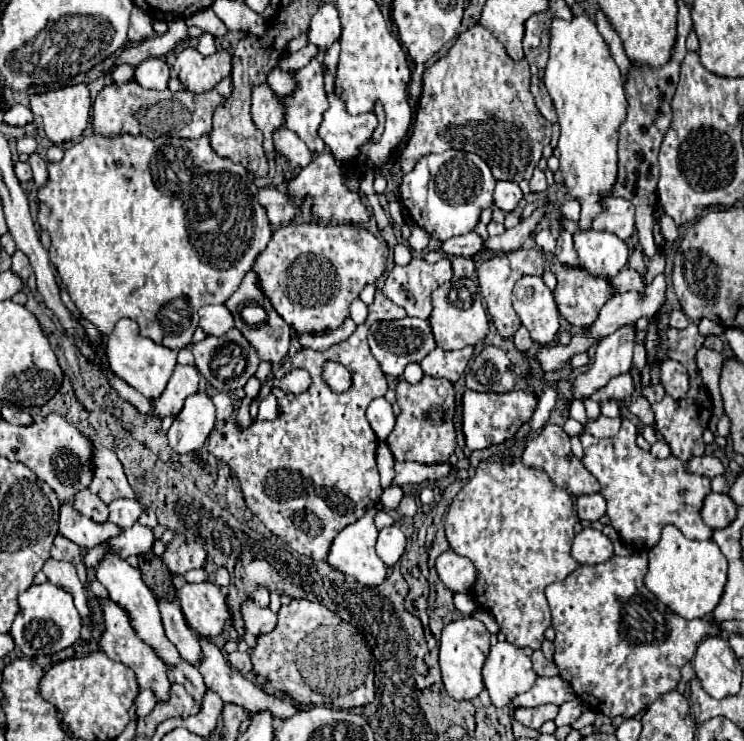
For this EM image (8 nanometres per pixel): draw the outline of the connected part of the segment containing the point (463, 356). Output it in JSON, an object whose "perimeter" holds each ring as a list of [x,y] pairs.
{"perimeter":[[[435,347],[419,365],[425,375],[447,379],[455,383],[463,373],[473,355],[473,347],[463,347],[457,351],[443,351],[441,347]]]}

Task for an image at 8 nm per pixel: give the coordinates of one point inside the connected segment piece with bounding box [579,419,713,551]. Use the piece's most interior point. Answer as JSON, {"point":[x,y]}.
{"point":[643,494]}

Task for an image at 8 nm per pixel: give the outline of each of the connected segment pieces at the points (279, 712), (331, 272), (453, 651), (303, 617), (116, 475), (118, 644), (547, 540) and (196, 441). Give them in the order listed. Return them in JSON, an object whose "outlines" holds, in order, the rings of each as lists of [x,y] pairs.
{"outlines":[[[[201,639],[201,647],[203,647],[203,653],[205,653],[205,659],[201,661],[199,671],[201,671],[203,679],[205,679],[205,685],[207,685],[209,689],[213,689],[225,703],[241,705],[241,707],[245,707],[251,715],[255,715],[257,711],[271,711],[271,715],[273,715],[273,717],[279,717],[279,719],[289,719],[289,717],[293,717],[293,715],[299,711],[291,701],[283,699],[283,697],[277,697],[277,695],[265,693],[259,685],[255,685],[253,681],[245,679],[237,669],[231,669],[229,663],[227,663],[227,659],[225,659],[225,655],[223,655],[223,651],[221,651],[217,645],[213,645],[213,643]]],[[[289,223],[283,227],[283,235],[273,235],[267,249],[253,263],[257,271],[259,287],[265,291],[273,309],[289,323],[297,333],[321,335],[325,329],[335,329],[349,315],[349,303],[359,297],[367,283],[375,283],[387,263],[387,243],[377,239],[367,229],[355,225],[317,225],[317,223]]],[[[463,617],[459,621],[453,621],[445,625],[441,633],[441,649],[439,649],[439,665],[443,683],[447,689],[447,695],[457,701],[471,701],[479,697],[479,693],[485,689],[481,667],[489,655],[489,631],[485,625],[475,617]]],[[[271,591],[269,609],[273,613],[279,611],[277,627],[267,635],[259,635],[251,651],[253,671],[257,675],[267,677],[277,691],[287,693],[299,705],[331,703],[351,709],[375,699],[371,647],[351,623],[345,623],[325,605],[307,599],[293,599],[289,605],[281,605],[277,591]]],[[[95,449],[93,465],[95,465],[95,477],[89,487],[91,493],[99,495],[107,505],[119,497],[135,497],[133,489],[127,483],[123,467],[113,451]]],[[[109,597],[99,599],[99,605],[101,605],[103,615],[105,615],[105,631],[103,631],[101,639],[99,639],[99,649],[105,651],[109,655],[109,659],[121,661],[127,667],[131,667],[141,689],[151,689],[157,695],[159,701],[167,701],[169,699],[169,685],[171,683],[167,679],[165,663],[161,663],[161,659],[157,657],[157,653],[137,635],[137,631],[131,625],[129,613],[123,607],[119,607],[117,603],[113,603]]],[[[527,437],[517,439],[509,449],[503,453],[491,455],[483,459],[475,475],[465,483],[465,487],[455,495],[447,519],[445,519],[445,533],[451,549],[457,555],[469,557],[477,567],[477,583],[471,591],[471,597],[479,603],[481,609],[489,611],[499,627],[505,633],[507,641],[515,647],[531,647],[539,649],[543,641],[545,629],[551,625],[551,611],[545,599],[545,587],[553,581],[565,579],[569,573],[577,569],[577,561],[571,557],[571,543],[573,543],[573,527],[577,523],[577,513],[571,495],[557,487],[545,471],[537,467],[527,467],[521,457],[525,451]]],[[[203,393],[187,397],[183,411],[175,417],[167,437],[177,453],[191,453],[203,447],[216,422],[216,409]]]]}

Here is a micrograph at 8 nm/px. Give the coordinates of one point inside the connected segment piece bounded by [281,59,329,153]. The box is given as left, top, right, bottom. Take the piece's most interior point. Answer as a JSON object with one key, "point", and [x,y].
{"point":[303,110]}

